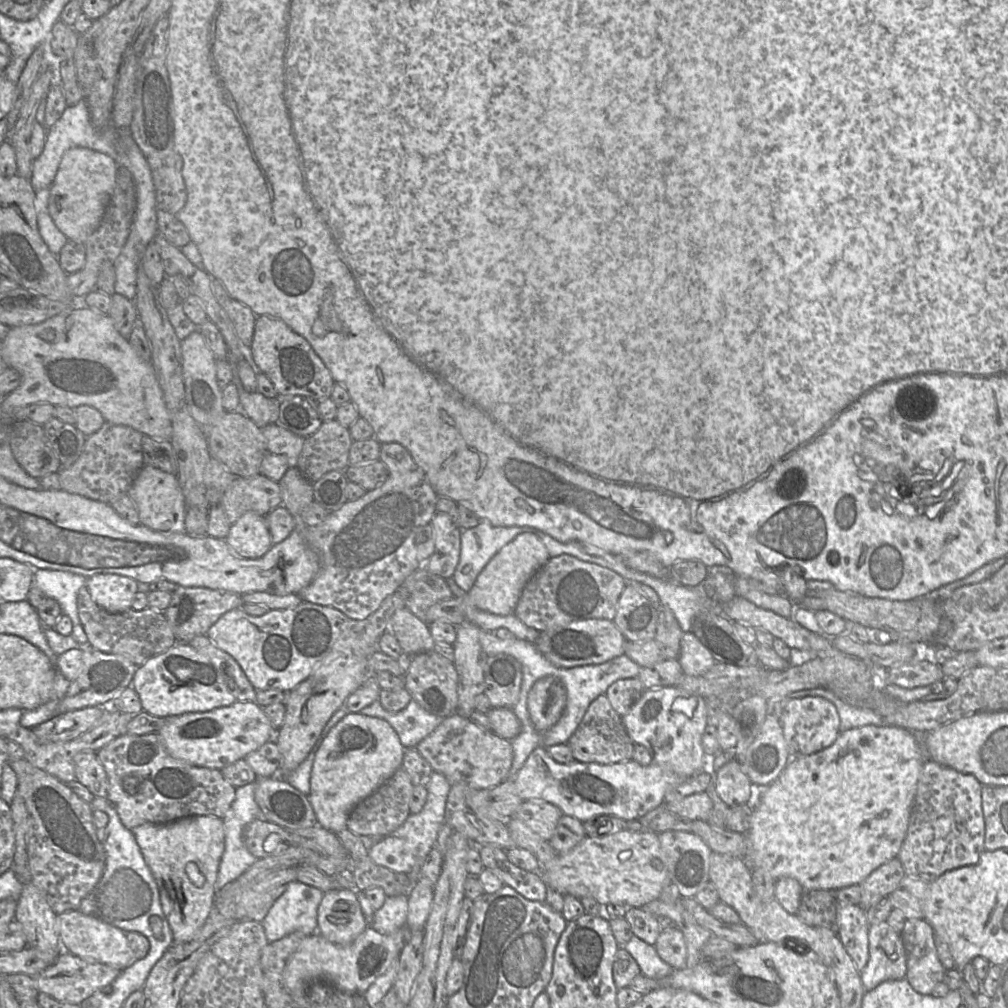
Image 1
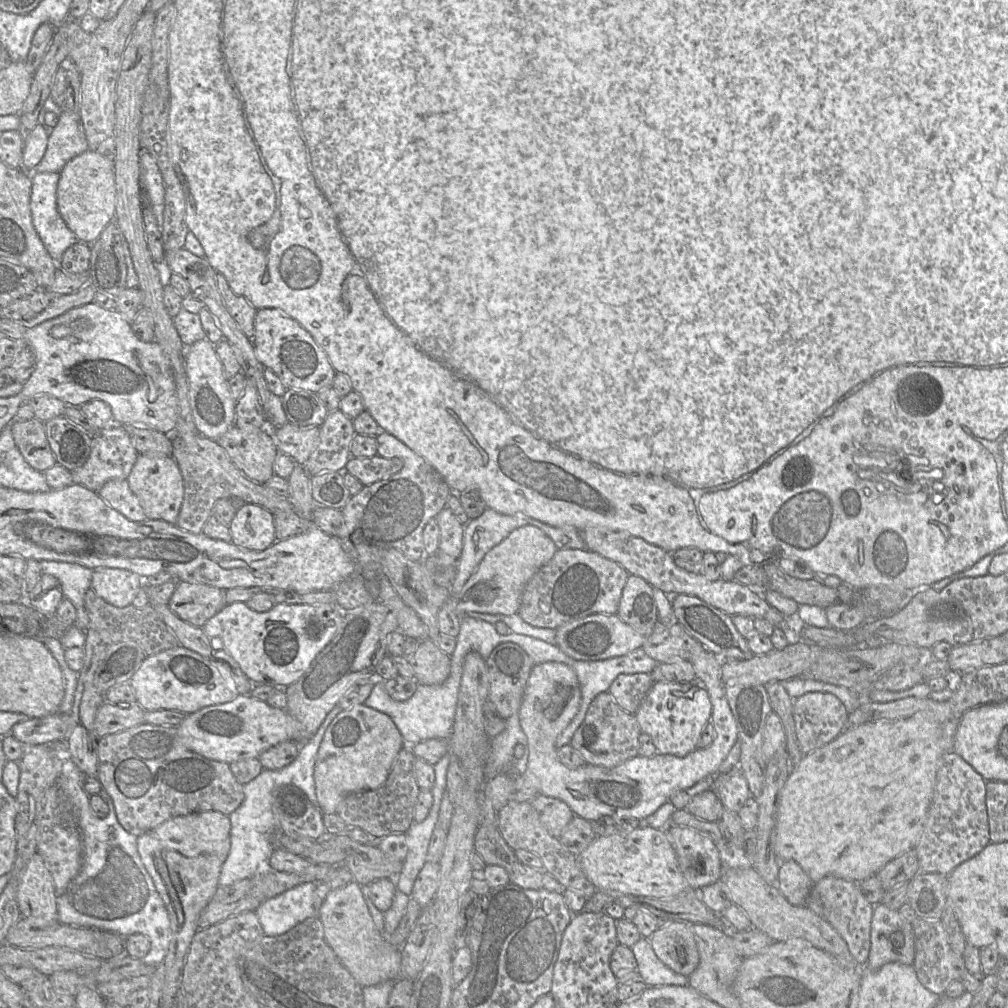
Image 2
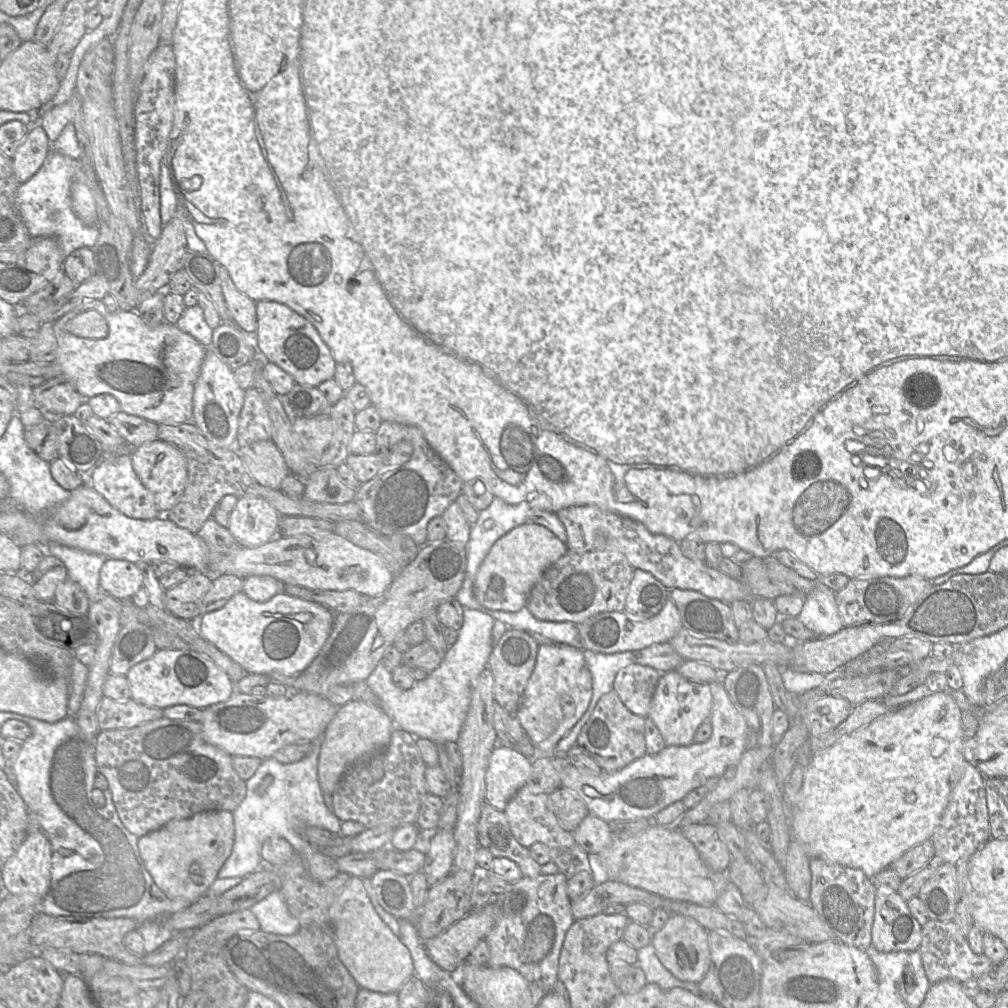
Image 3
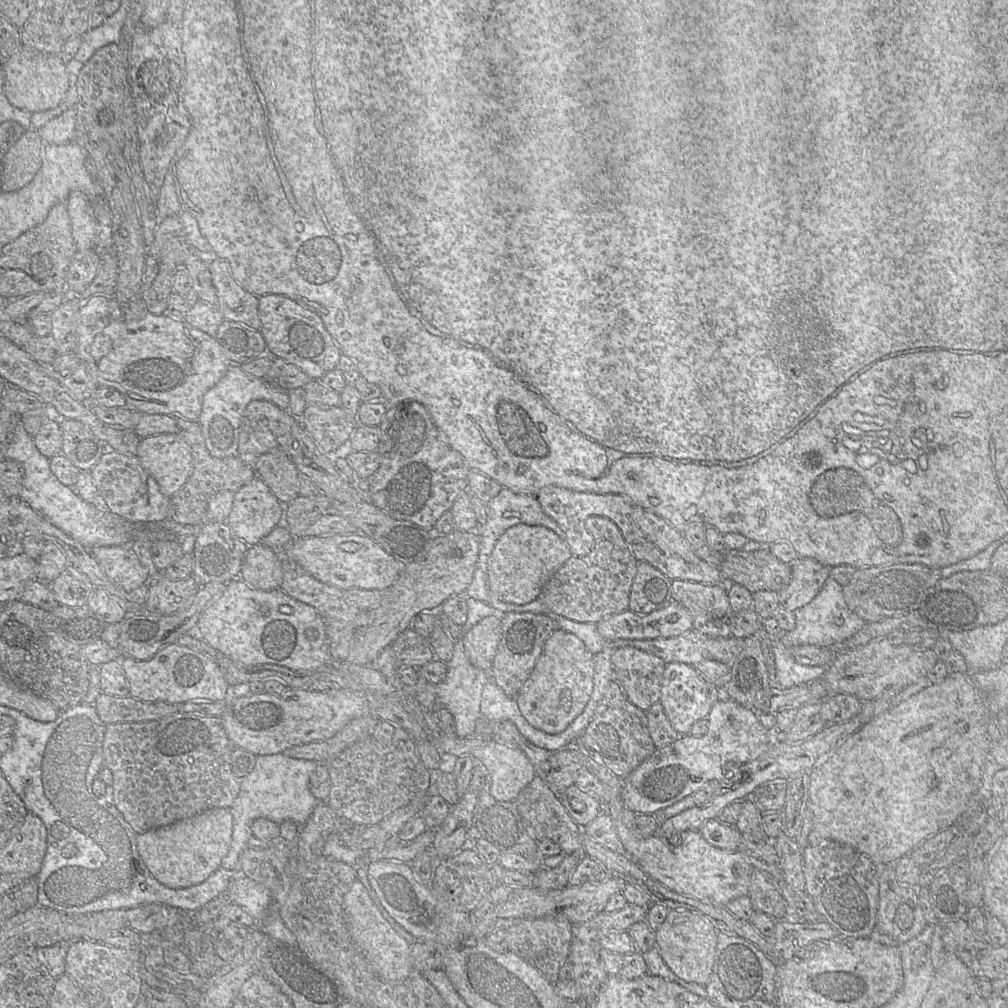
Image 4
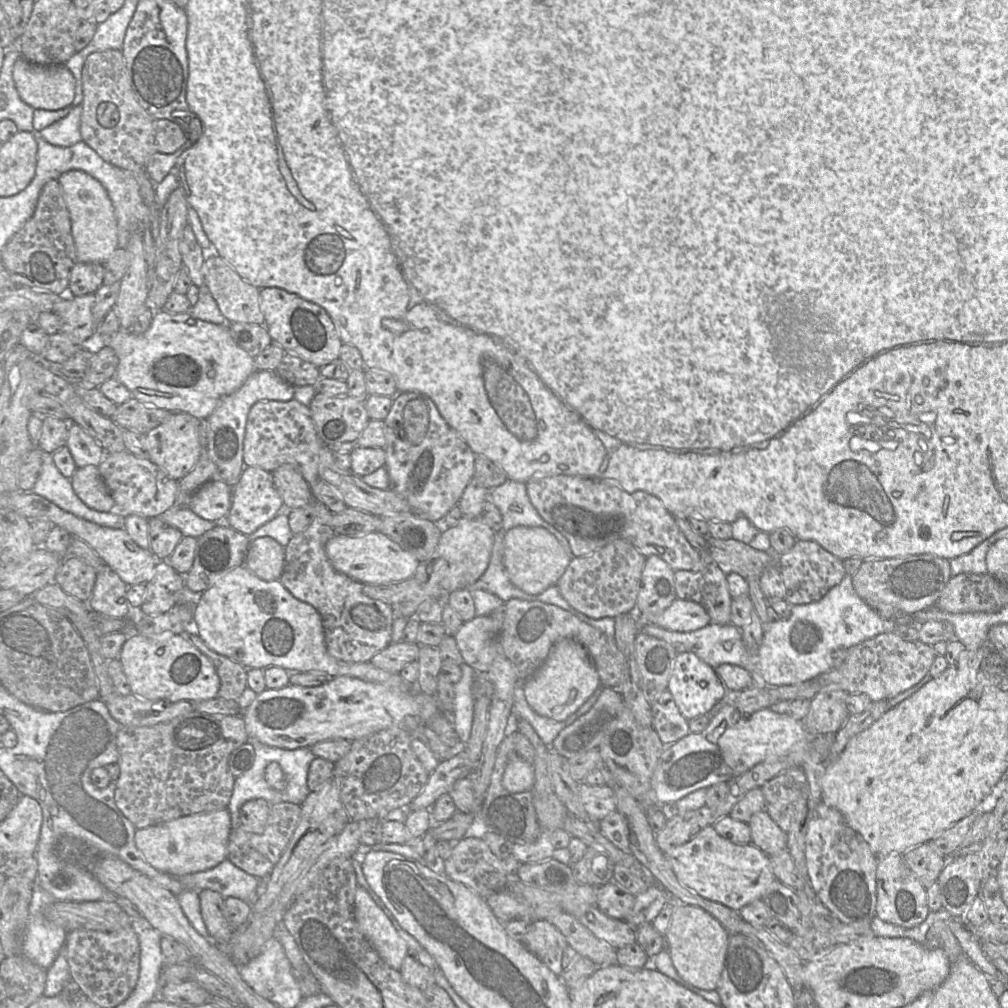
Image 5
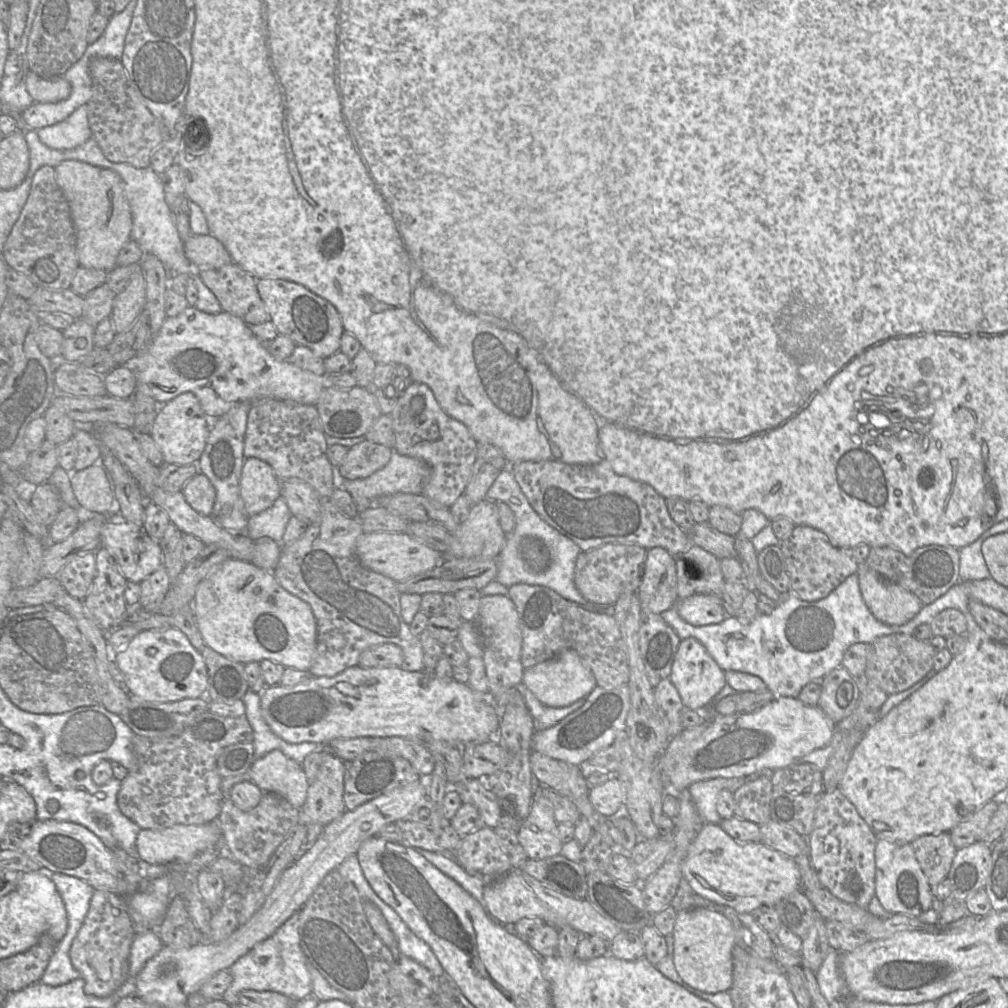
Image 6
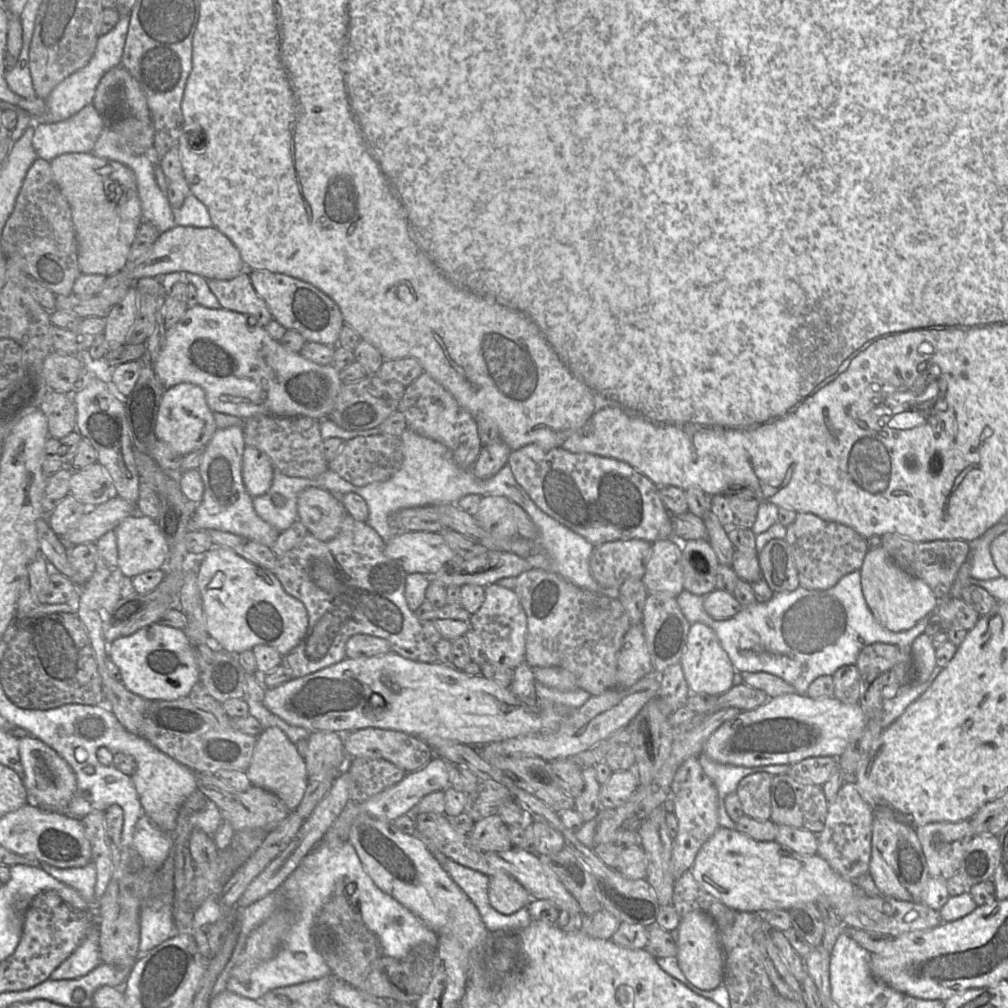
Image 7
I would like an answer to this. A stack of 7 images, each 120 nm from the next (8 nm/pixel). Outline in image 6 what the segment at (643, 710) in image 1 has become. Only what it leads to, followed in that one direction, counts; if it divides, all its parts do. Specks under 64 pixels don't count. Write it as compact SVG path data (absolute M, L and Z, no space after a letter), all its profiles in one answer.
M689 637L680 642L672 666L670 680L677 689L687 709L701 711L712 706L715 696L725 687L725 671L696 638Z

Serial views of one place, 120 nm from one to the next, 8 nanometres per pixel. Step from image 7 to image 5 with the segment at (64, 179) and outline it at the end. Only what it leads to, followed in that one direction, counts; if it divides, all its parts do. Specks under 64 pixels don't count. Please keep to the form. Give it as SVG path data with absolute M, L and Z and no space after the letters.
M80 170L63 173L58 183L70 216L77 261L103 264L117 249L116 219L106 190L96 179Z

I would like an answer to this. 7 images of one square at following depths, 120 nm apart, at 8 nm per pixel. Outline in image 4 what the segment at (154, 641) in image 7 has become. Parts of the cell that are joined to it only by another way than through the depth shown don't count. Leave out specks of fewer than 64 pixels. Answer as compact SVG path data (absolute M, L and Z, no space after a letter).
M178 643L161 648L151 659L123 658L121 665L130 696L143 702L166 702L180 705L189 701L225 702L230 685L219 665L209 657Z

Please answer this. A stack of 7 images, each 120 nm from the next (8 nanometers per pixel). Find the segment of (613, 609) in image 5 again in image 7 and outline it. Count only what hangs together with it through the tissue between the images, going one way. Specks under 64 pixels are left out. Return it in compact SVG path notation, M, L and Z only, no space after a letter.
M642 539L608 541L594 547L590 572L602 587L616 591L627 579L642 579L652 543Z

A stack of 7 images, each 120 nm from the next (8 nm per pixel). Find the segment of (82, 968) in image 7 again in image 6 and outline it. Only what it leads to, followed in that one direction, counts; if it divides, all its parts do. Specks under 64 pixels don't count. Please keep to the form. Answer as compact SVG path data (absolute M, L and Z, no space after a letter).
M72 930L57 943L54 954L43 973L40 982L50 986L60 986L80 978L70 959Z

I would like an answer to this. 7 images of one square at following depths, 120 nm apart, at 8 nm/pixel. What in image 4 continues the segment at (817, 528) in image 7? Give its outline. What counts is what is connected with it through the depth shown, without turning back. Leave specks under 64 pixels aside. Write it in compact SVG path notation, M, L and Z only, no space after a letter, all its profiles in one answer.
M798 557L790 563L791 580L778 593L780 606L794 612L811 602L822 589L830 568L813 558Z

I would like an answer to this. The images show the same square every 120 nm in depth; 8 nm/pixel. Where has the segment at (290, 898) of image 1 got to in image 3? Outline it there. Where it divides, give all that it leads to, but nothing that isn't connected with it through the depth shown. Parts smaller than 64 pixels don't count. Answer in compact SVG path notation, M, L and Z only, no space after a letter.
M279 891L269 894L249 909L263 932L292 935L300 928L299 921L291 915Z

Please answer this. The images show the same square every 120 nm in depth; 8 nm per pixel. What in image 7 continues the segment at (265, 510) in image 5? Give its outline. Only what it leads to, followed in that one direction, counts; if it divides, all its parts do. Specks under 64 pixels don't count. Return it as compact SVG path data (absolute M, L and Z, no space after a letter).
M246 445L242 456L242 479L252 498L268 492L273 481L273 470L274 466L266 453Z

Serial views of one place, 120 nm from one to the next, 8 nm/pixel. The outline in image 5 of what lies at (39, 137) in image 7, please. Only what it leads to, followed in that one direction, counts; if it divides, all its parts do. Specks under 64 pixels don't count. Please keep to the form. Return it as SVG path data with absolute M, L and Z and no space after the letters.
M82 106L74 107L65 117L39 131L39 136L51 145L70 147L81 141Z

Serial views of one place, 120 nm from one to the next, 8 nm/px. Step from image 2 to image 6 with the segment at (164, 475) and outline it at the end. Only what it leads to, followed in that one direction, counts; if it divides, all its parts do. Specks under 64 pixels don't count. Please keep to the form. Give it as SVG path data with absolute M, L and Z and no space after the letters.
M184 392L165 404L160 404L150 435L161 449L165 463L198 464L210 426L211 420L203 412L198 398L192 392Z

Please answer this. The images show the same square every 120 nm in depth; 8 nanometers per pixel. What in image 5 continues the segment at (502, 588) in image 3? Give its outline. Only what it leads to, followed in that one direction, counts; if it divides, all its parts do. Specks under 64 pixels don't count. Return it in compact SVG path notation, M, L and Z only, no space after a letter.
M517 526L504 537L503 563L511 583L527 594L540 594L556 585L572 560L556 537L542 527Z

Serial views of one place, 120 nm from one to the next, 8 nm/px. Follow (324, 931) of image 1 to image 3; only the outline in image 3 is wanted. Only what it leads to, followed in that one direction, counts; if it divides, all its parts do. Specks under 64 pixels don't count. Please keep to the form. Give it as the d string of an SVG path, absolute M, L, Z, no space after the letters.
M350 877L330 907L330 922L338 957L360 988L397 993L415 974L410 951L377 914L361 878Z

